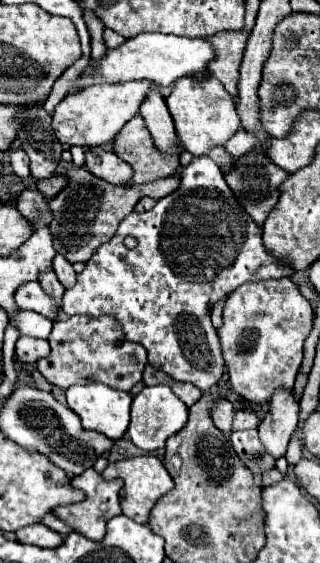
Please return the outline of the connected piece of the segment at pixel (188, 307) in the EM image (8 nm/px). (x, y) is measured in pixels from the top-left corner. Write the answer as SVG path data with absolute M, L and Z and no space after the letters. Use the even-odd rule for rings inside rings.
M200 156L194 158L190 166L182 168L182 182L176 192L158 200L152 210L142 214L132 212L120 222L114 238L102 244L86 262L86 268L78 274L76 286L64 292L62 310L68 316L114 316L122 324L126 338L148 350L148 362L154 368L208 392L224 374L220 340L208 316L212 304L228 298L244 282L290 278L292 274L294 268L290 268L286 260L276 258L264 248L262 228L242 210L220 168L210 158ZM126 236L134 236L138 246L132 250L126 248Z

